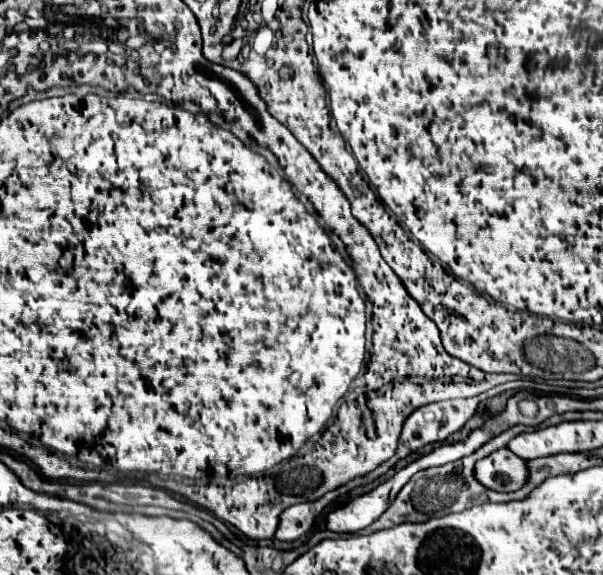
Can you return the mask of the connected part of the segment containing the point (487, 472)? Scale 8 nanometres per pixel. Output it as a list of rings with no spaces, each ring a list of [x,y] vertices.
[[[508,448],[496,450],[476,464],[476,478],[496,492],[514,492],[526,484],[526,460],[514,456]]]

